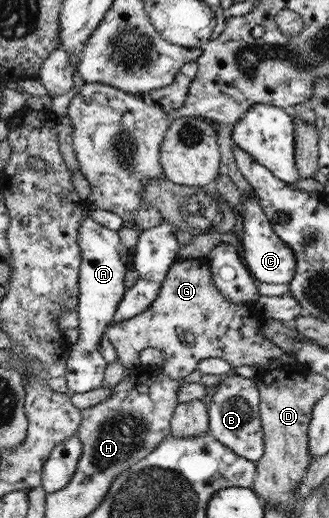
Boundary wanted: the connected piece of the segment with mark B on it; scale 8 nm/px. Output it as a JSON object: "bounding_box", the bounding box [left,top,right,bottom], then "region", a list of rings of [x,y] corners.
{"bounding_box":[209,373,264,463],"region":[[[229,373],[227,378],[219,382],[218,390],[210,400],[209,410],[209,433],[211,433],[221,444],[231,448],[241,458],[257,463],[264,455],[264,432],[262,429],[260,409],[260,395],[254,379],[244,378],[236,373]]]}

